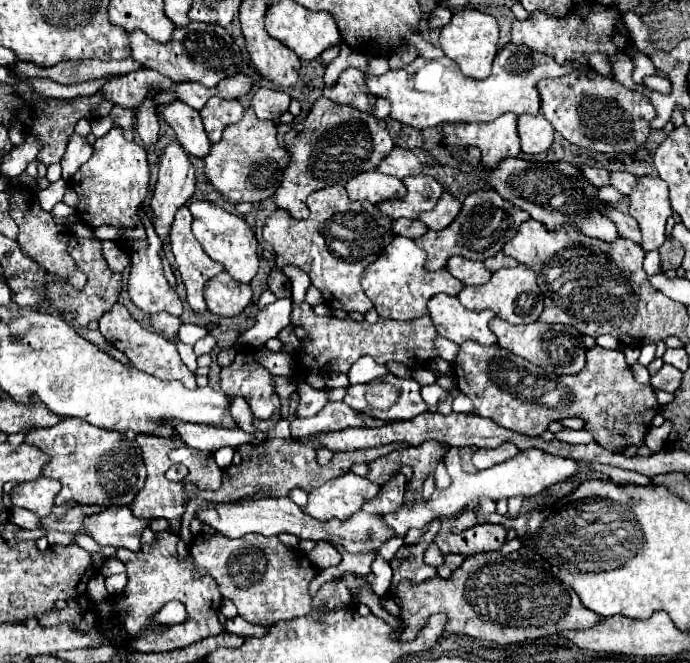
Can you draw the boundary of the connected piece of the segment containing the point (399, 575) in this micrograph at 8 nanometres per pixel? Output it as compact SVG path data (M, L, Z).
M432 520L432 524L428 526L426 534L414 542L414 544L406 544L402 546L396 556L390 560L390 566L394 570L394 578L392 584L396 586L400 580L412 580L412 582L422 582L426 578L434 578L436 576L436 568L428 566L424 562L424 552L426 548L434 542L434 536L440 532L440 520Z

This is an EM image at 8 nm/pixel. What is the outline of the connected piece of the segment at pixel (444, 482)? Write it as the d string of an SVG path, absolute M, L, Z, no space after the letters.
M440 460L440 464L438 464L438 468L436 468L436 472L434 472L434 480L436 480L436 488L438 488L438 490L444 490L444 486L448 486L450 478L448 478L444 460Z

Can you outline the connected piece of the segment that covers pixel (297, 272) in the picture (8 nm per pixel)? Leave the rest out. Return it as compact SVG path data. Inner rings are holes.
M284 266L282 272L284 272L284 274L290 278L290 282L292 282L292 300L294 300L294 302L302 302L306 290L308 290L308 286L310 286L308 274L304 274L304 270L300 270L298 266Z

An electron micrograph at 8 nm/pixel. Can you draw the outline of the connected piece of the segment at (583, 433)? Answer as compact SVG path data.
M562 428L554 436L556 436L556 440L570 442L570 444L588 444L588 442L594 440L588 430L568 430L568 428Z

